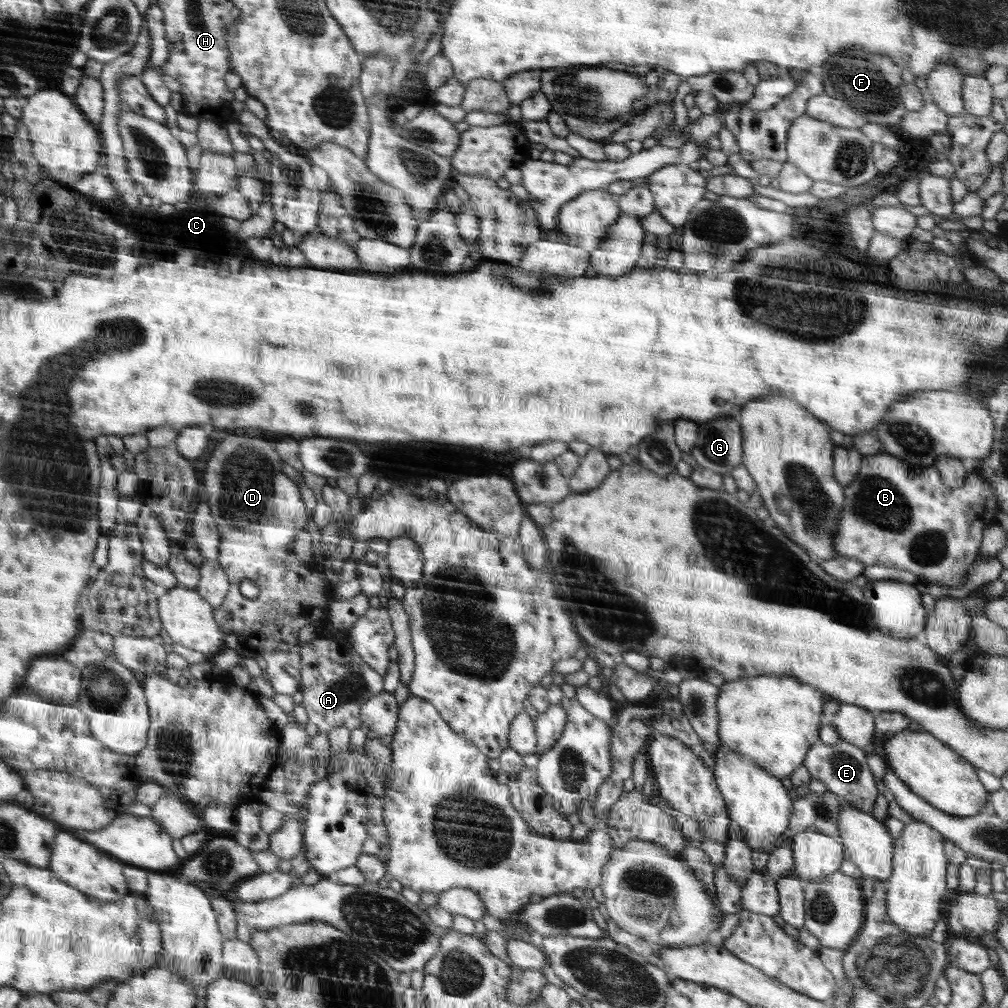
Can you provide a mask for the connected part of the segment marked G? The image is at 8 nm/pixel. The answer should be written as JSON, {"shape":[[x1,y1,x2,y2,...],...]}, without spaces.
{"shape":[[718,417,698,423,699,432,690,454,699,466,721,474,731,474,742,463,743,436,734,417]]}

